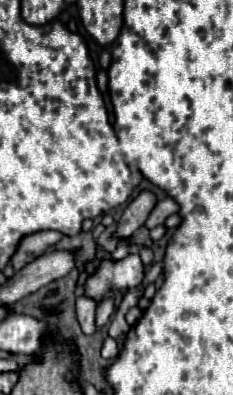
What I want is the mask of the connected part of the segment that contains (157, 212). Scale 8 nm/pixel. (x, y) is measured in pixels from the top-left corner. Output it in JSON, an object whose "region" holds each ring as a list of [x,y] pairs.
{"region":[[[165,198],[165,200],[161,200],[161,202],[157,202],[157,204],[155,204],[155,208],[151,210],[151,214],[149,214],[149,218],[147,218],[145,226],[151,230],[151,228],[155,228],[155,226],[163,224],[163,222],[165,222],[165,218],[167,218],[167,216],[171,216],[171,214],[175,214],[177,210],[179,210],[177,202],[175,202],[175,200],[171,200],[171,198]]]}

